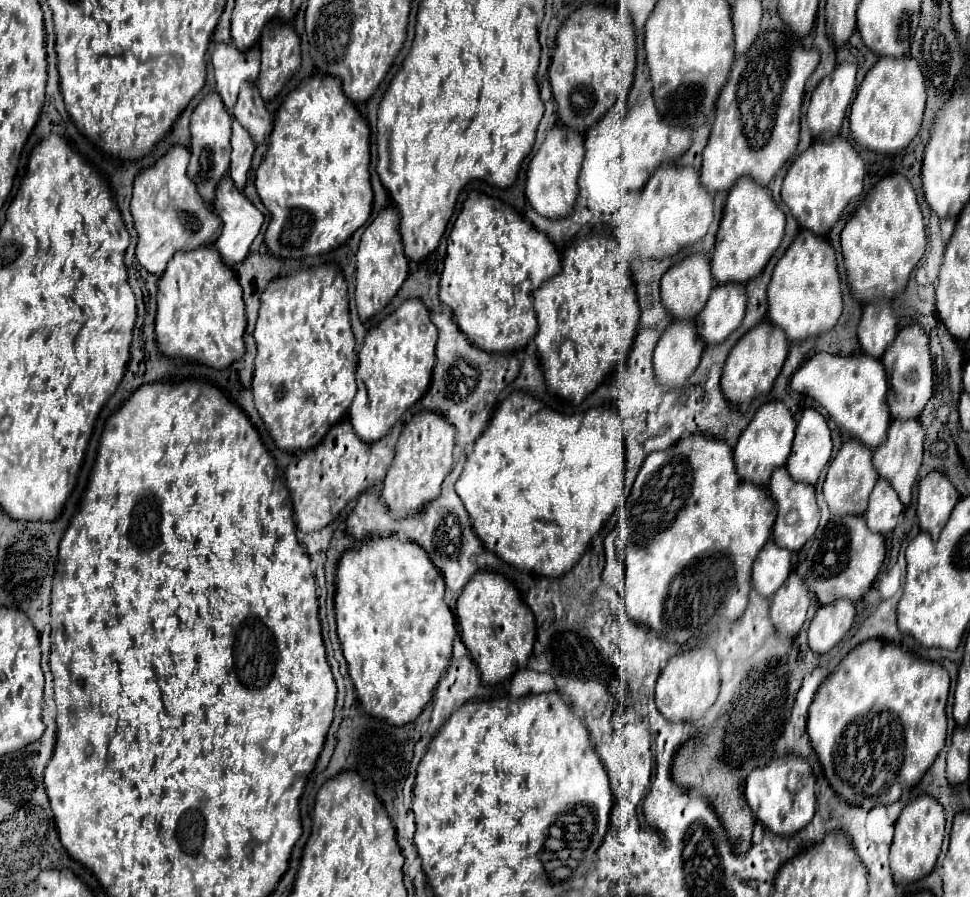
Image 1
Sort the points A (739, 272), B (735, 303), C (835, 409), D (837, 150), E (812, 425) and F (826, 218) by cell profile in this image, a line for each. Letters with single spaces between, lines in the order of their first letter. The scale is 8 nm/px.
A
B
C
D F
E

